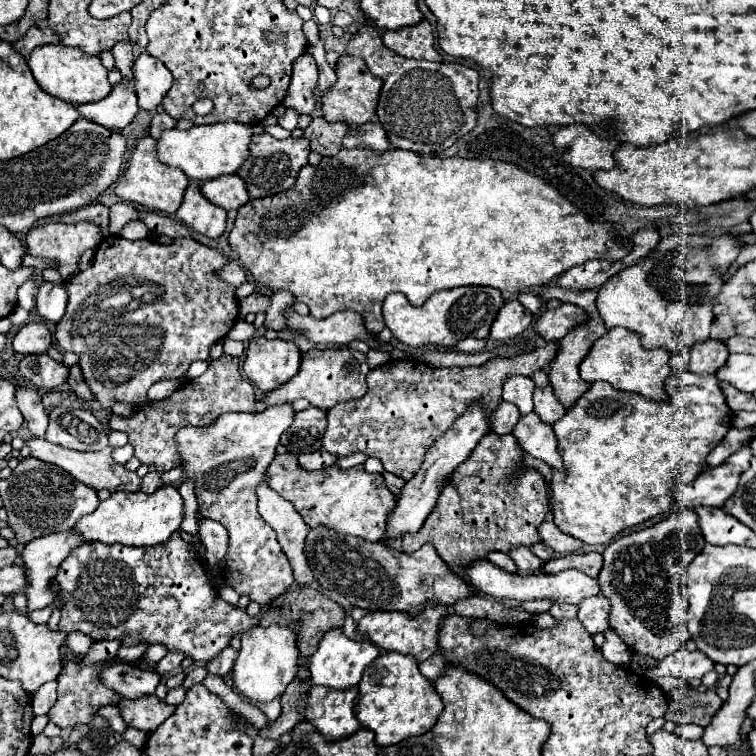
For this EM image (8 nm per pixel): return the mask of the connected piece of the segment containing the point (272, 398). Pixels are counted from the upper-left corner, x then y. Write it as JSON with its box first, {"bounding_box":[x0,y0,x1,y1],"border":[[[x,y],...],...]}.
{"bounding_box":[263,348,369,412],"border":[[[313,348],[301,356],[301,368],[295,374],[295,378],[289,380],[287,384],[283,384],[283,388],[275,388],[275,392],[267,392],[263,402],[267,406],[279,406],[285,402],[293,402],[297,398],[305,398],[315,408],[327,412],[339,402],[347,402],[347,400],[363,396],[367,392],[367,382],[365,382],[367,374],[369,374],[367,356],[359,350],[351,350],[351,348],[319,350],[319,348]]]}

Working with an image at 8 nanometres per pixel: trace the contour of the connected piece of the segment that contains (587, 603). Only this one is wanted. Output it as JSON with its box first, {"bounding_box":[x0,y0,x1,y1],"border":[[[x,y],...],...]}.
{"bounding_box":[577,594,611,634],"border":[[[599,594],[599,596],[585,598],[579,604],[577,618],[583,622],[583,626],[587,628],[589,634],[597,634],[597,632],[605,632],[609,628],[609,610],[611,610],[609,600],[603,594]]]}

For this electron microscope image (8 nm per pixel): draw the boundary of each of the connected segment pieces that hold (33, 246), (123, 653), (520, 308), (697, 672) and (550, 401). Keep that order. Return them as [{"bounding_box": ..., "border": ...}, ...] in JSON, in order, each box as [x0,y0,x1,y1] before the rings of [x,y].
[{"bounding_box":[27,222,103,280],"border":[[[49,222],[45,226],[37,226],[31,228],[27,234],[27,252],[33,256],[41,256],[41,258],[53,258],[59,262],[59,274],[63,276],[63,280],[75,276],[79,272],[77,262],[83,256],[85,250],[99,246],[99,242],[103,240],[103,234],[99,232],[99,228],[95,228],[95,224],[91,222],[79,222],[79,224],[63,224],[63,222]]]},{"bounding_box":[117,644,148,663],"border":[[[140,644],[139,646],[131,647],[120,647],[120,649],[117,652],[117,657],[123,663],[129,663],[141,657],[145,650],[147,649],[147,647],[148,647],[147,644]]]},{"bounding_box":[491,300,533,340],"border":[[[507,300],[503,308],[499,310],[499,316],[495,318],[495,324],[491,326],[491,340],[509,340],[519,336],[529,324],[533,322],[533,314],[519,302],[519,300]]]},{"bounding_box":[649,648,713,680],"border":[[[679,648],[675,654],[667,656],[661,660],[661,664],[649,674],[651,680],[661,678],[661,676],[675,676],[681,680],[691,680],[691,678],[703,678],[707,672],[713,670],[713,660],[707,658],[699,650],[685,650]]]},{"bounding_box":[533,386,565,424],"border":[[[551,386],[535,388],[533,404],[535,404],[535,412],[539,414],[539,418],[541,418],[545,424],[553,424],[553,422],[557,422],[557,420],[565,414],[565,408],[563,408],[563,404],[557,400],[557,396],[555,396],[555,392],[553,392]]]}]

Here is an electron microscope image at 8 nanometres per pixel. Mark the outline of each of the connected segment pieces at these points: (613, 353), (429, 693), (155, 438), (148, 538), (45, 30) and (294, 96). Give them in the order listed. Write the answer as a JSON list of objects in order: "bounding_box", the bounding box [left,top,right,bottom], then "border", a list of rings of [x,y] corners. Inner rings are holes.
[{"bounding_box":[579,328,671,400],"border":[[[611,328],[607,330],[605,336],[595,340],[595,344],[589,348],[587,356],[579,364],[579,374],[585,382],[603,380],[617,390],[635,392],[649,400],[667,400],[663,382],[671,374],[669,360],[671,360],[671,354],[667,354],[667,350],[661,350],[661,348],[643,350],[643,346],[639,344],[639,336],[635,336],[635,332],[629,332],[625,328]]]},{"bounding_box":[355,652,443,748],"border":[[[399,652],[379,654],[365,668],[357,688],[359,698],[355,716],[363,728],[375,732],[375,744],[381,748],[429,732],[435,726],[439,714],[443,712],[441,696],[437,694],[433,684],[419,672],[417,660],[413,660],[411,656],[403,656]]]},{"bounding_box":[109,354,257,474],"border":[[[223,354],[219,360],[211,360],[205,374],[189,380],[181,388],[177,388],[169,398],[159,402],[149,402],[135,410],[133,416],[125,418],[119,414],[111,414],[109,428],[125,432],[129,436],[129,444],[135,448],[135,456],[141,464],[155,466],[159,474],[181,464],[179,452],[175,448],[175,434],[183,426],[207,426],[211,420],[225,412],[257,412],[255,410],[255,388],[251,382],[243,380],[239,372],[239,358]]]},{"bounding_box":[75,486,183,546],"border":[[[161,486],[153,494],[145,492],[113,492],[109,500],[101,502],[97,510],[89,516],[83,516],[75,524],[75,532],[85,542],[103,542],[103,544],[127,544],[127,546],[155,546],[181,528],[183,522],[183,498],[175,486]]]},{"bounding_box":[13,20,59,58],"border":[[[39,20],[35,26],[29,28],[29,32],[27,32],[23,38],[19,38],[17,42],[13,42],[15,50],[17,50],[21,56],[25,56],[25,58],[29,58],[29,54],[31,54],[31,50],[33,50],[35,46],[43,46],[43,44],[59,44],[59,38],[57,38],[55,32],[47,26],[47,20]]]},{"bounding_box":[283,54,317,114],"border":[[[303,54],[293,64],[291,86],[283,100],[285,108],[293,108],[299,114],[311,114],[315,106],[313,88],[317,86],[317,64],[309,54]]]}]

